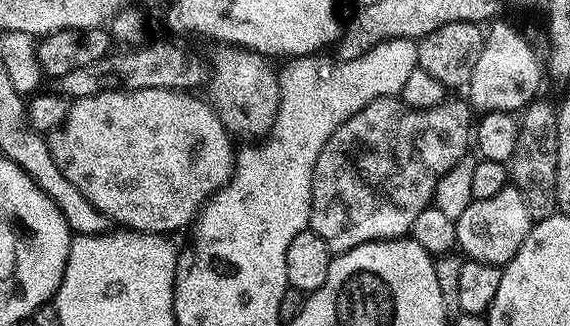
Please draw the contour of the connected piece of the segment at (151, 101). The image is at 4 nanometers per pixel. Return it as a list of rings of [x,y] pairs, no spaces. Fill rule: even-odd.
[[[170,89],[107,91],[75,100],[64,124],[47,136],[58,169],[102,214],[121,228],[141,233],[172,233],[193,222],[201,207],[232,178],[233,136],[211,102]]]

